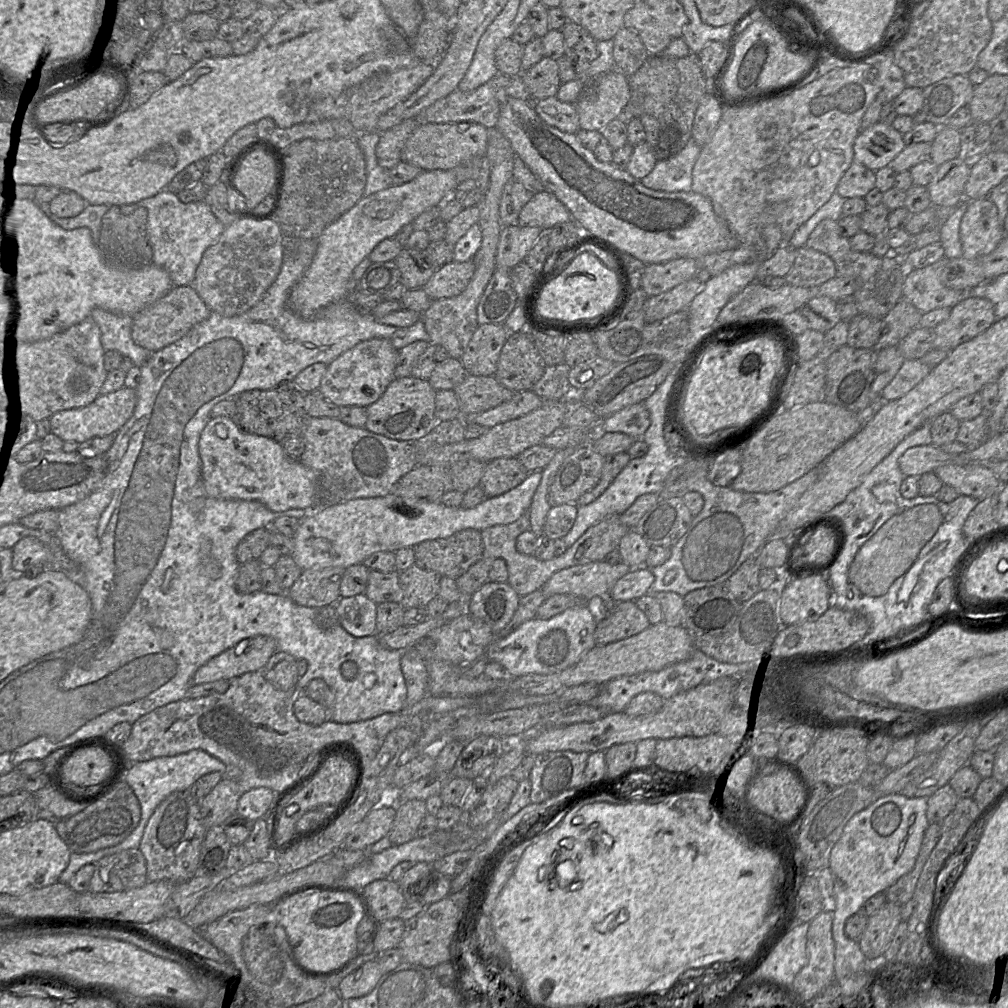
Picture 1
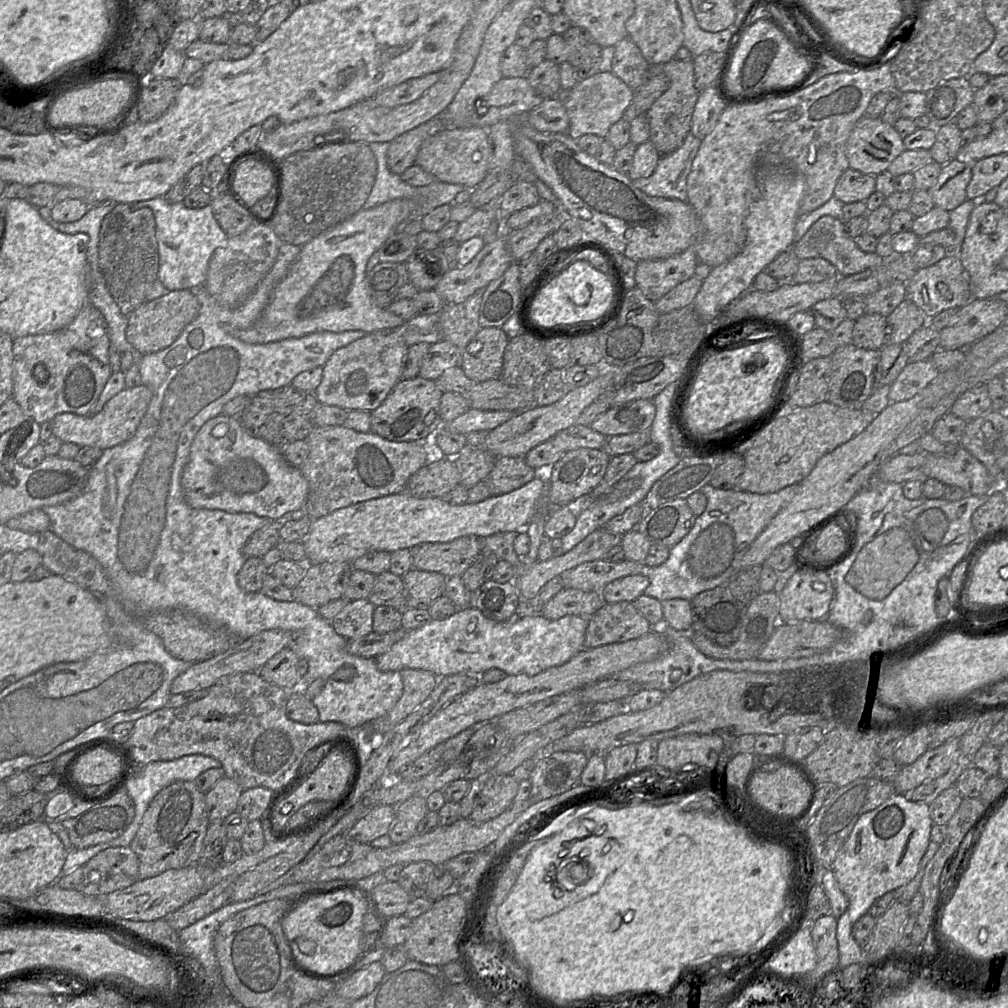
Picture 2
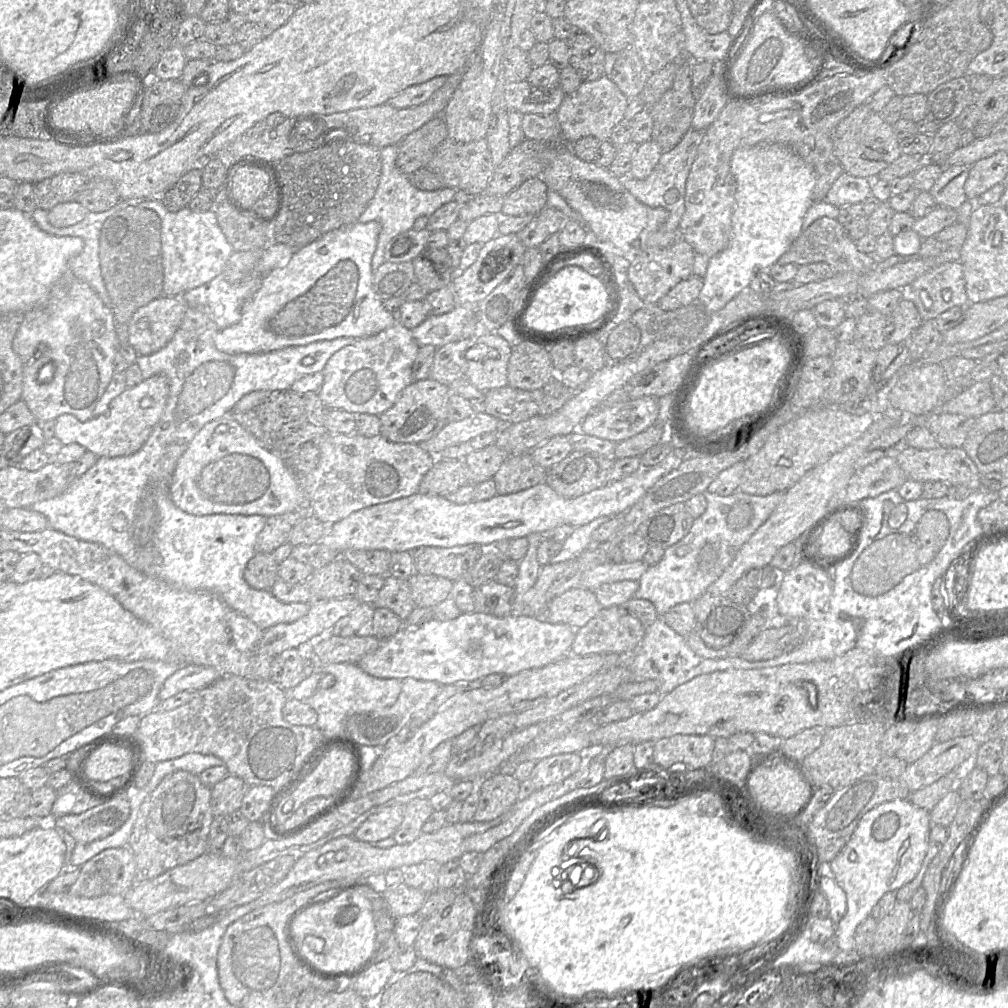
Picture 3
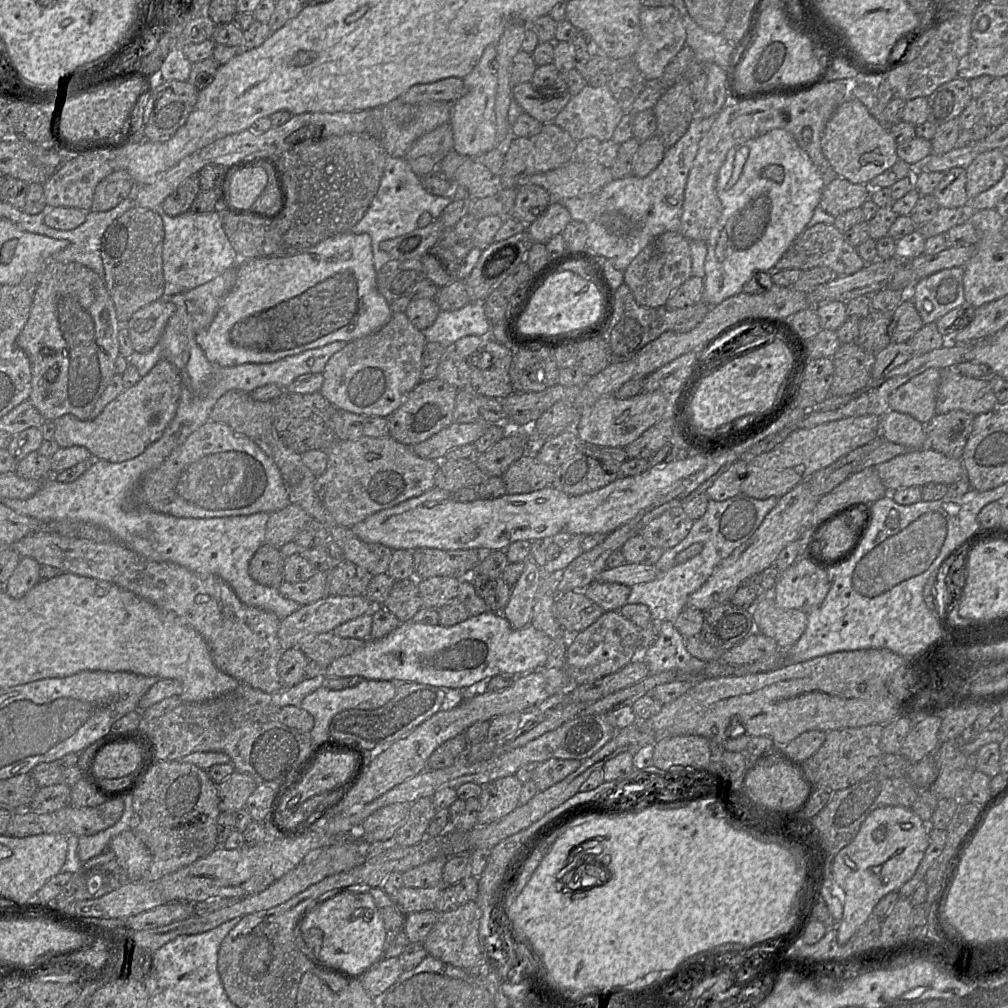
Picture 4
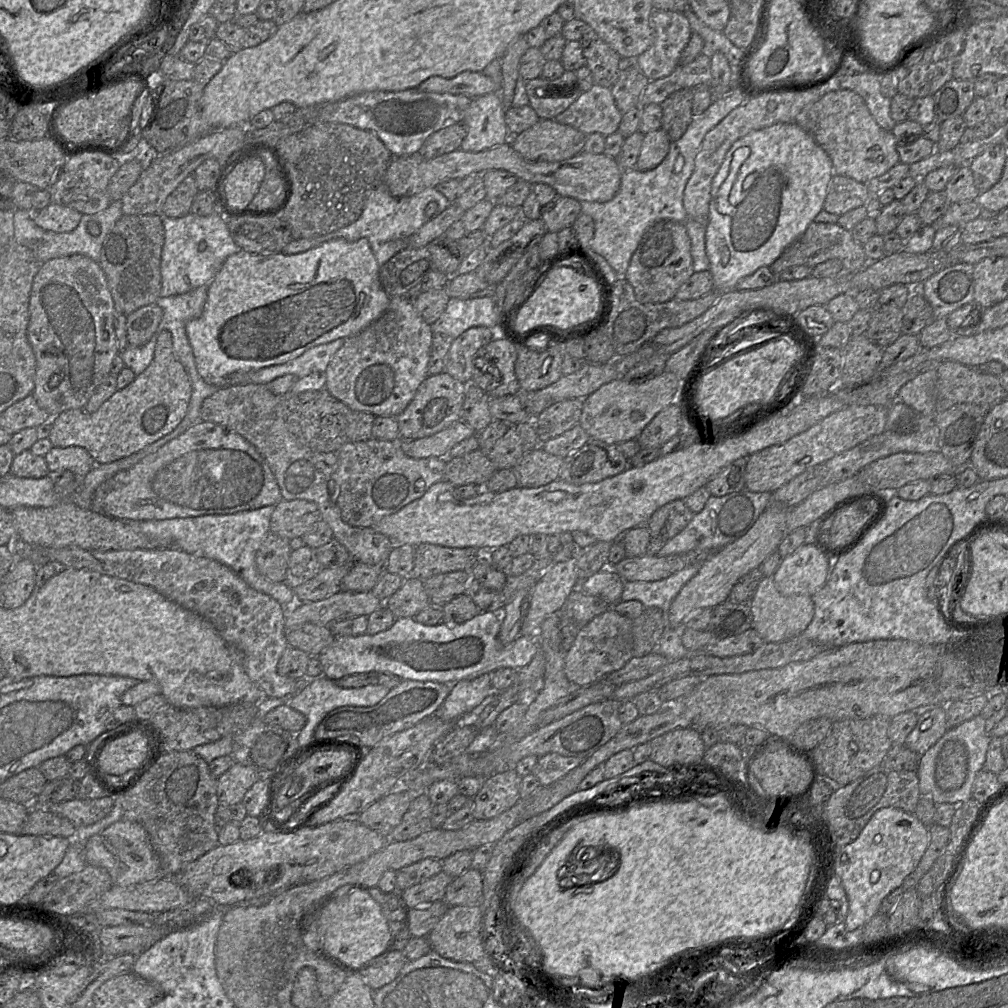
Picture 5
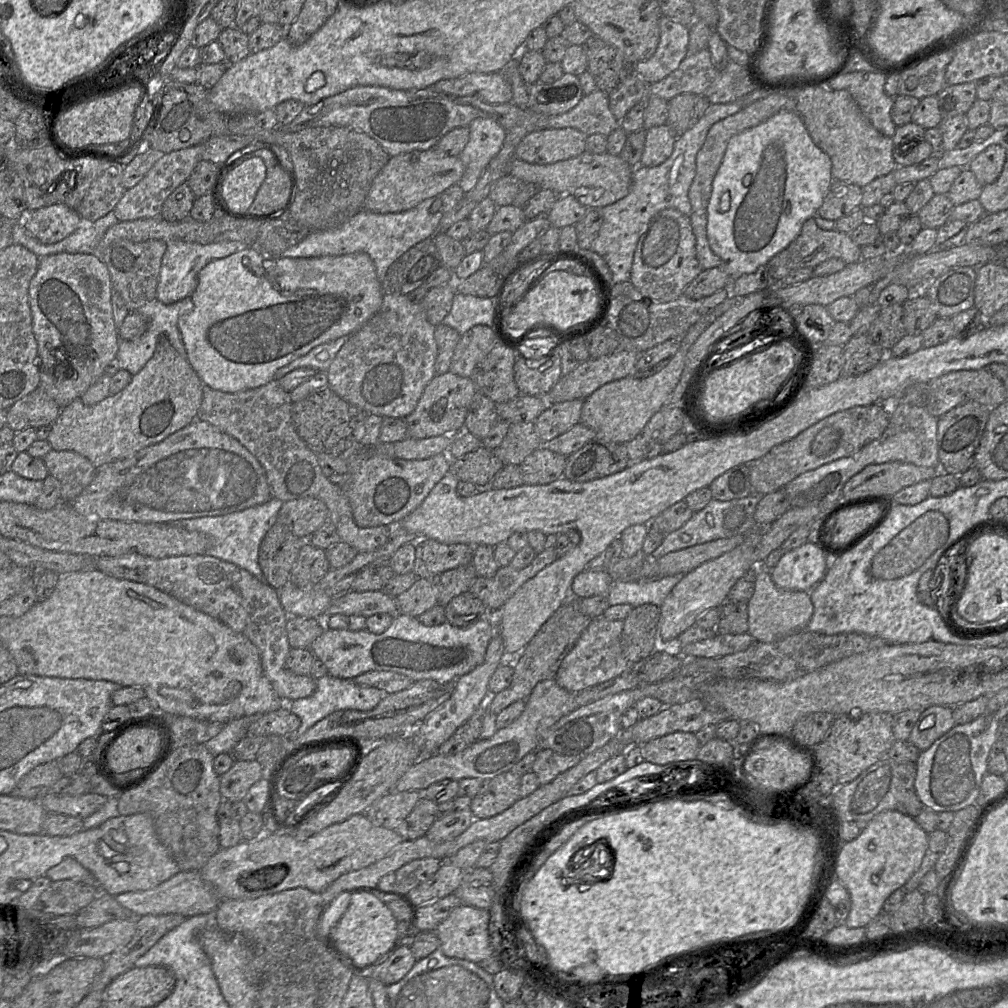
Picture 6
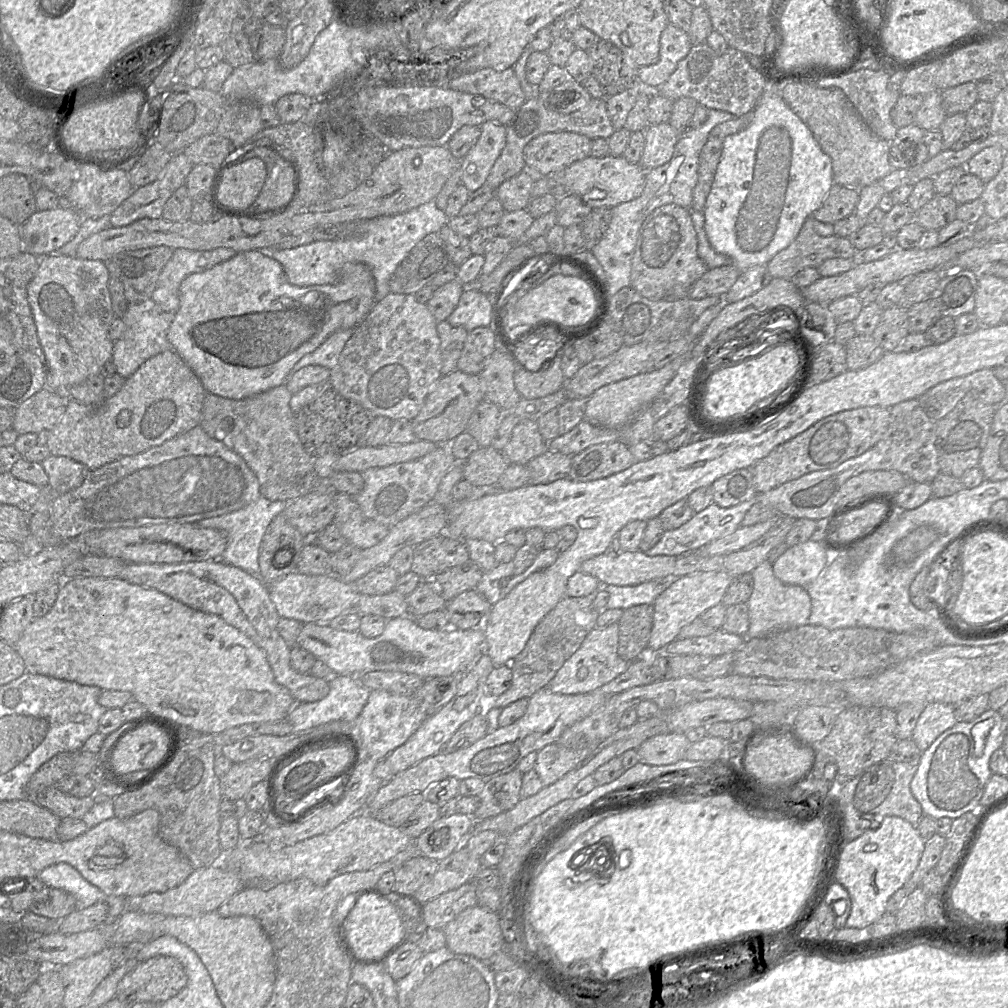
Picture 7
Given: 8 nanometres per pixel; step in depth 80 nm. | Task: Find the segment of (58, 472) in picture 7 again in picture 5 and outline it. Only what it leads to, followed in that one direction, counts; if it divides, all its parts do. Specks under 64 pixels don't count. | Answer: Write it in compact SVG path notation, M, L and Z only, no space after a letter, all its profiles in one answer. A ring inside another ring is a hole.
M53 447L44 455L48 469L51 472L69 470L74 474L74 483L80 487L84 478L97 464L90 454L81 447Z

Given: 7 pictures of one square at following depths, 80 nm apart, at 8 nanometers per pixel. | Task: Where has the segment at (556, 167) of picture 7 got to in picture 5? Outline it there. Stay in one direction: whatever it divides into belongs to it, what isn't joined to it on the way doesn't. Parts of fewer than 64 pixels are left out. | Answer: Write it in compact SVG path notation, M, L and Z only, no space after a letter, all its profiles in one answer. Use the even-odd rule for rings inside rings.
M554 119L539 120L533 127L510 138L512 148L524 159L557 162L583 151L586 135Z

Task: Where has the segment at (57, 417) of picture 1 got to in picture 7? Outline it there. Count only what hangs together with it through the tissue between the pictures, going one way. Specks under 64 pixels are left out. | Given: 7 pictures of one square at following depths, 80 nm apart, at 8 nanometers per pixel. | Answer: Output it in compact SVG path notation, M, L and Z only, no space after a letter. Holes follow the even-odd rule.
M174 350L165 351L146 360L122 388L100 404L83 404L67 399L66 411L52 429L47 447L53 456L65 456L93 471L107 463L142 453L165 441L186 433L199 425L206 390L193 370Z

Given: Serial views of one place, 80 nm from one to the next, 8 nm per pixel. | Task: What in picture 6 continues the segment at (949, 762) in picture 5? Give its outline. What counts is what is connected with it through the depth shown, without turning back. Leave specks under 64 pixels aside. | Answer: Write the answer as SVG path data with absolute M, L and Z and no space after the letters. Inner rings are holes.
M985 713L974 721L956 725L937 739L930 748L921 751L916 761L914 787L923 808L936 813L957 812L976 803L983 777L988 773L988 756L994 743L999 739L999 721L994 713Z

